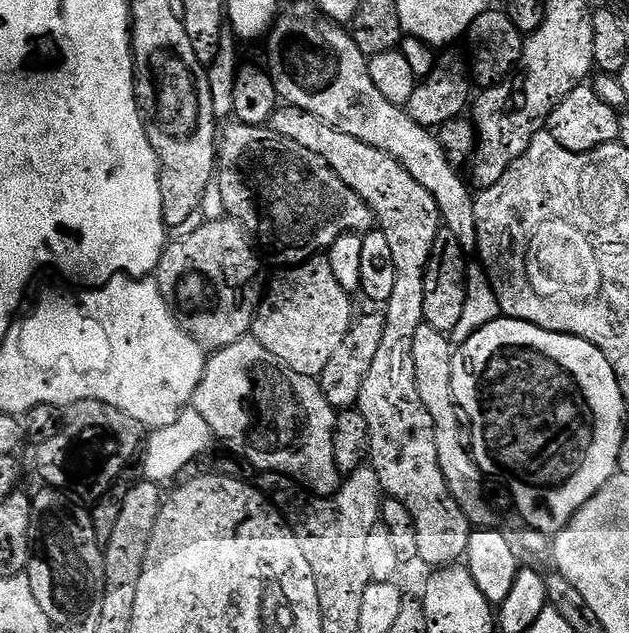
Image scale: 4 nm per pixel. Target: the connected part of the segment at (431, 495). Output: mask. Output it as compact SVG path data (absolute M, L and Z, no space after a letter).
M281 105L273 112L271 126L282 135L301 140L304 147L311 149L311 153L318 155L347 186L355 189L355 193L359 193L359 197L372 207L380 230L385 232L391 244L397 274L395 289L388 303L384 304L386 329L375 361L371 361L371 369L363 381L356 406L367 421L368 458L377 472L382 492L388 498L404 503L415 521L417 559L430 563L433 569L456 564L469 547L471 524L450 495L448 483L440 471L436 433L431 413L420 399L413 356L415 329L425 322L425 270L435 237L443 230L439 205L435 197L431 197L431 193L427 193L427 189L423 189L423 185L419 185L419 181L415 181L399 161L395 161L395 157L351 137L351 133L335 129L327 121L315 117L315 113Z

